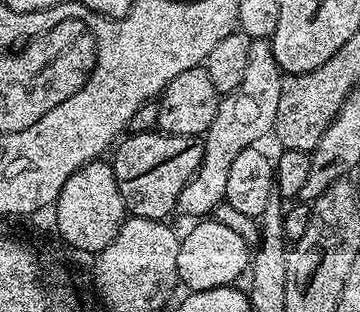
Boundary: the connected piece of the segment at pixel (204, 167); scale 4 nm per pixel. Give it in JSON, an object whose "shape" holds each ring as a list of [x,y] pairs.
{"shape":[[[254,38],[250,44],[250,57],[246,60],[246,73],[242,75],[242,84],[234,88],[234,92],[223,95],[218,104],[218,112],[214,112],[214,120],[210,128],[202,135],[204,143],[204,159],[196,170],[196,176],[191,178],[182,188],[182,192],[176,201],[176,210],[184,213],[191,220],[200,220],[211,215],[216,207],[224,201],[226,196],[226,180],[230,176],[230,167],[234,165],[234,159],[238,152],[242,152],[248,146],[256,146],[264,137],[273,133],[276,125],[276,113],[278,112],[278,96],[282,96],[282,71],[274,60],[272,43],[267,38]]]}

